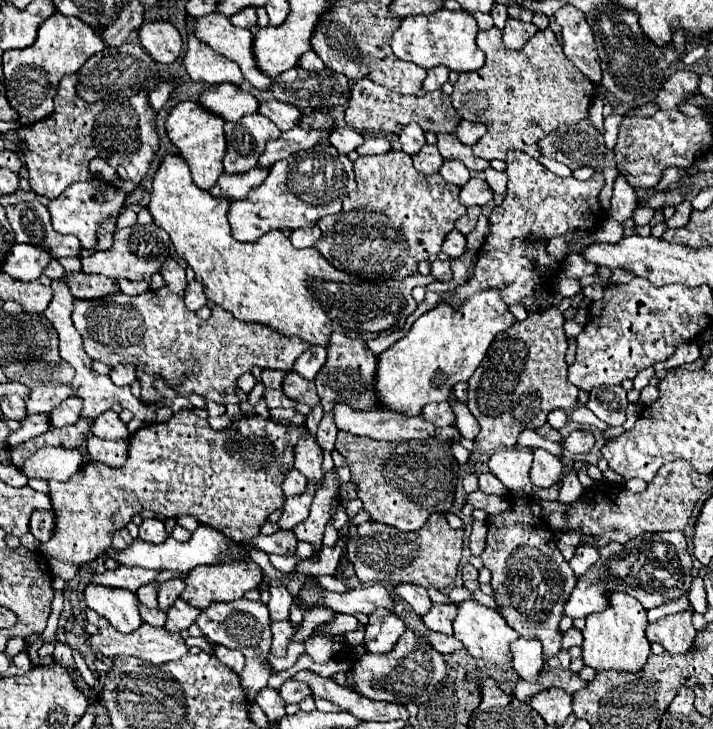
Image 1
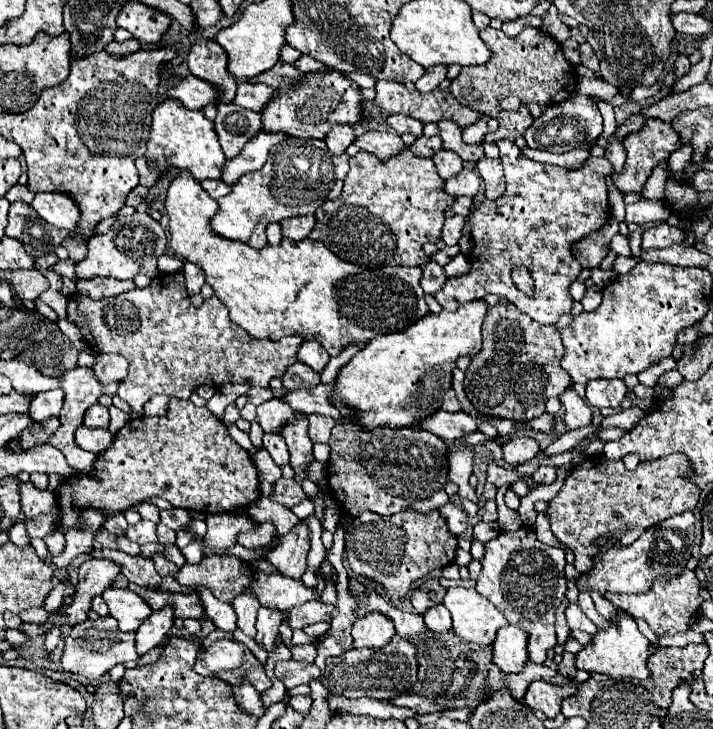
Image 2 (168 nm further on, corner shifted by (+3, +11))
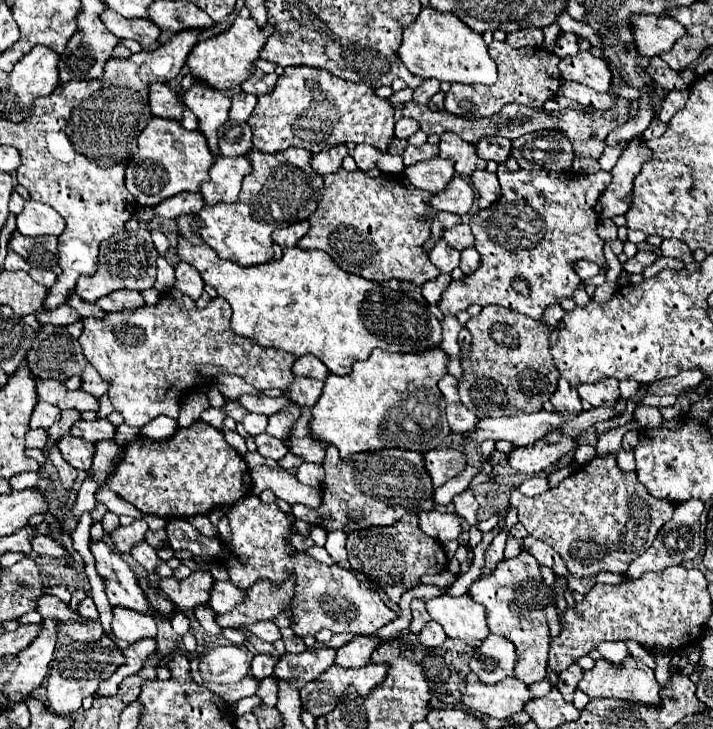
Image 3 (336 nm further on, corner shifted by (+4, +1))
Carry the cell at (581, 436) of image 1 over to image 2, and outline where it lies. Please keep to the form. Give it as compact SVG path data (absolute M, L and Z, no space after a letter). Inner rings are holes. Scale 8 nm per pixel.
M572 386L560 394L560 402L566 410L564 422L566 422L568 430L576 430L576 428L588 426L592 422L590 406L576 394L576 390Z

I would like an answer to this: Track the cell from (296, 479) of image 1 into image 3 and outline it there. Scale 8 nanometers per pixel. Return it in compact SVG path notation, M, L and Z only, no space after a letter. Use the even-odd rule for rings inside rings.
M269 434L255 436L255 444L257 444L257 452L261 456L273 458L273 460L281 460L289 452L287 446L283 446L283 442L279 442L277 438L271 438Z

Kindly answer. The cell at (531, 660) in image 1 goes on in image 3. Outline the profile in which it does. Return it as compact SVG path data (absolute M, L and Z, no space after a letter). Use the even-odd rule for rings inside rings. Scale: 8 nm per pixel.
M489 634L483 640L483 646L479 646L469 662L469 668L481 678L485 684L497 684L507 676L513 676L517 662L515 646L511 640L503 636Z

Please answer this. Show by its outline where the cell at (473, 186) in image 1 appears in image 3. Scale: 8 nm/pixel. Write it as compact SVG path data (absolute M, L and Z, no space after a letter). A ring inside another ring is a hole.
M455 176L443 192L433 196L431 206L435 206L435 210L445 210L463 216L471 210L473 202L475 202L475 192L471 188L471 182L467 178Z

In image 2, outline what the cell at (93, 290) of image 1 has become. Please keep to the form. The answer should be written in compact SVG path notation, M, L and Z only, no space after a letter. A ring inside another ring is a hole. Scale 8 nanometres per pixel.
M90 278L90 280L78 280L76 290L82 296L88 296L92 300L102 300L102 298L112 298L122 292L134 290L132 280L116 280L116 278Z

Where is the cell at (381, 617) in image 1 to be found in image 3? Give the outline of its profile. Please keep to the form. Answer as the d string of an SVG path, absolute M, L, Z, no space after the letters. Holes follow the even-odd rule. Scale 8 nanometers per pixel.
M355 636L349 644L341 646L337 650L337 660L335 664L343 668L361 668L367 666L371 660L371 654L383 644L381 638L377 636Z

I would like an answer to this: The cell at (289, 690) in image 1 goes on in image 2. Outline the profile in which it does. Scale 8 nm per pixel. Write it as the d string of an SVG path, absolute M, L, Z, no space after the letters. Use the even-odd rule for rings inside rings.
M284 660L284 662L276 662L274 674L286 688L294 688L298 684L308 684L308 682L316 680L320 676L320 668L316 664L308 664L308 662Z

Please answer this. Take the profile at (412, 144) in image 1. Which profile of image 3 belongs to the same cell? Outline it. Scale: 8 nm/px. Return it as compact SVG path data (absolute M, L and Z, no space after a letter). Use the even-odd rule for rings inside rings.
M401 118L401 120L395 124L395 138L407 140L407 138L413 136L417 130L419 130L419 124L417 124L417 122L413 122L411 118Z

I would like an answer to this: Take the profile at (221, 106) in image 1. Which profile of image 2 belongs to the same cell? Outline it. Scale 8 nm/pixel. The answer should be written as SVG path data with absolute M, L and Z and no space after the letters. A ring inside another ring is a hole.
M188 74L180 82L176 82L168 90L170 98L176 98L184 104L188 110L200 110L206 104L216 104L216 88L204 80L198 80L196 76Z

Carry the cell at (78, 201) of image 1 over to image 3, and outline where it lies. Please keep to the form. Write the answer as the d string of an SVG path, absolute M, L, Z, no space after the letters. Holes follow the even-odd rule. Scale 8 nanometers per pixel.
M29 200L23 212L17 216L17 230L25 236L61 236L65 230L65 220L51 206Z

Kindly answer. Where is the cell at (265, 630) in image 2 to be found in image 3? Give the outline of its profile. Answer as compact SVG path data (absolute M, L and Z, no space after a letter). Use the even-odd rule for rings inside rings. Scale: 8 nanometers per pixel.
M257 654L251 662L251 674L259 680L273 676L273 668L275 668L277 662L279 662L279 658L275 658L271 654Z

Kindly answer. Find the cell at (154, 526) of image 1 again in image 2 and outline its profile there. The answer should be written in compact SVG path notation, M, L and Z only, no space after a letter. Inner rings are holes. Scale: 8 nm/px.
M140 520L138 524L130 524L124 536L136 544L150 544L156 542L156 526L150 520Z

